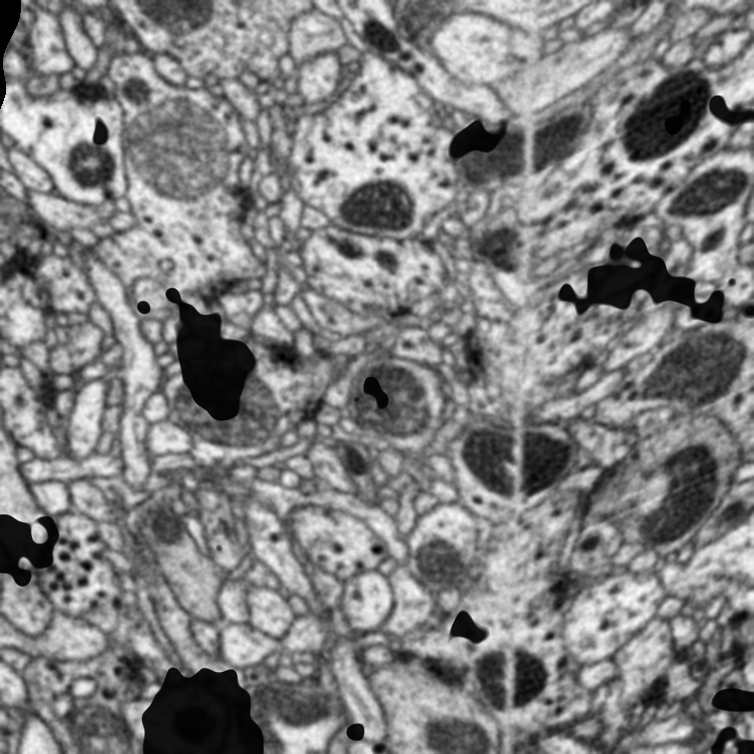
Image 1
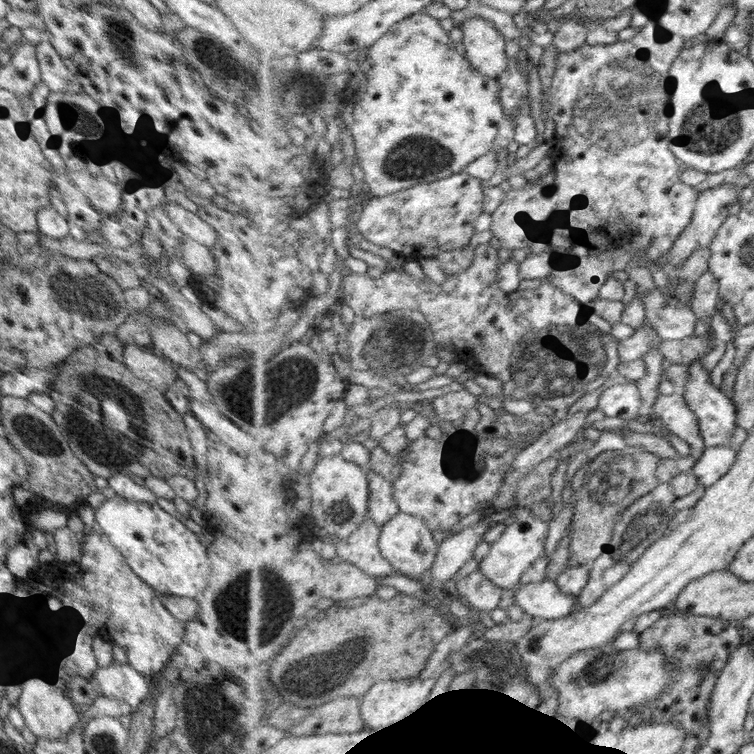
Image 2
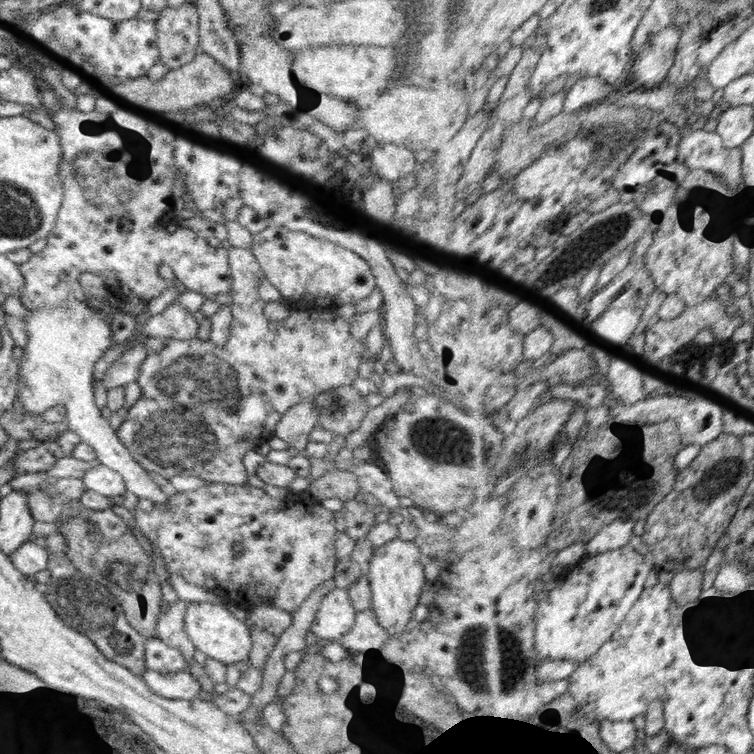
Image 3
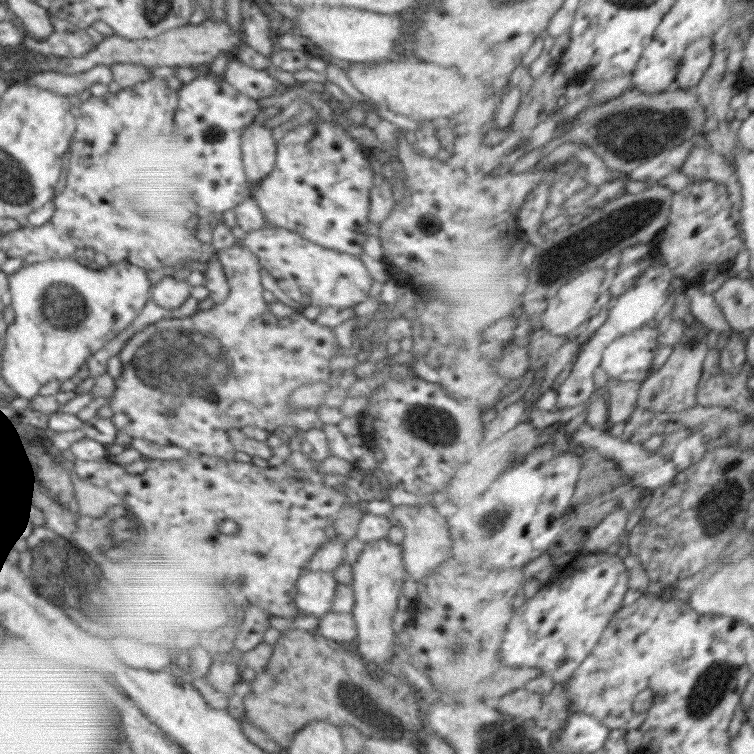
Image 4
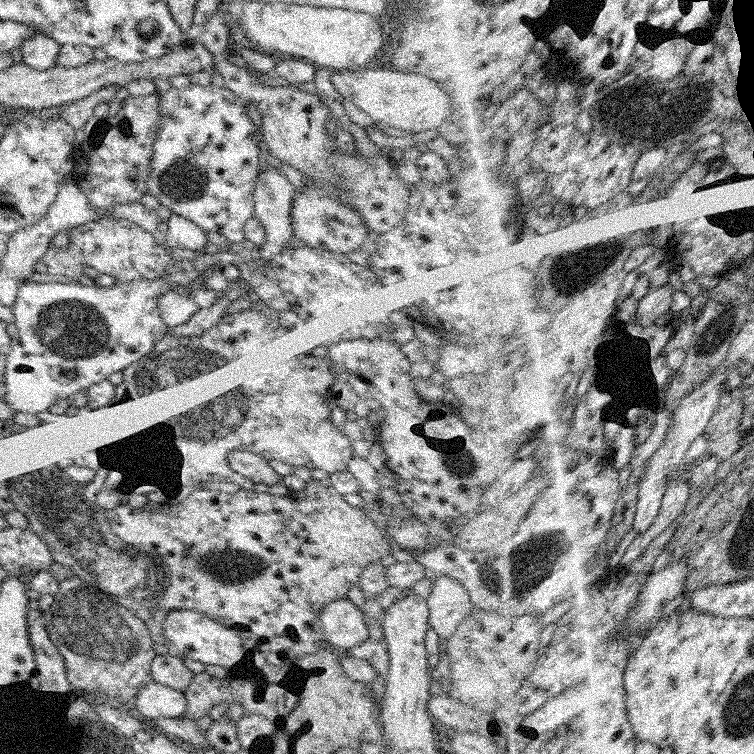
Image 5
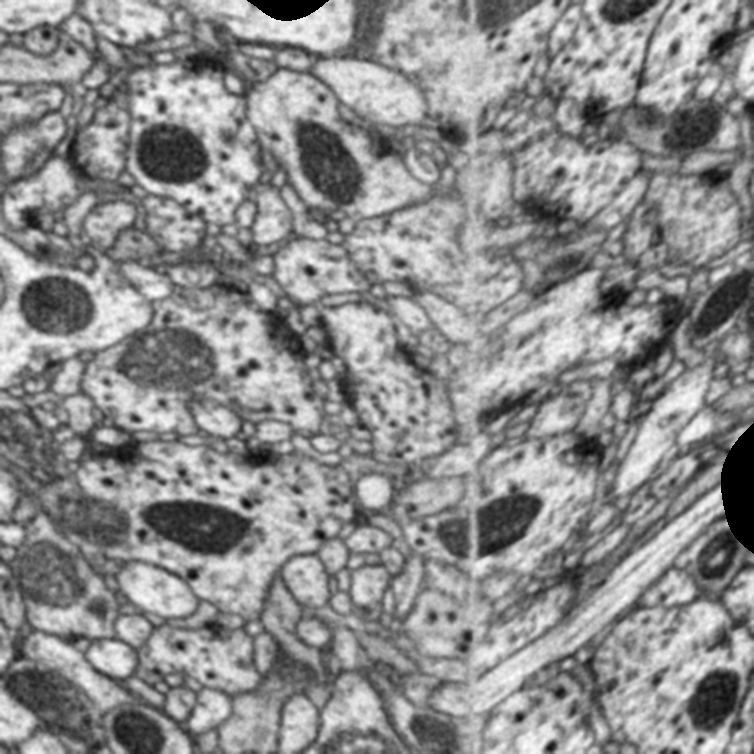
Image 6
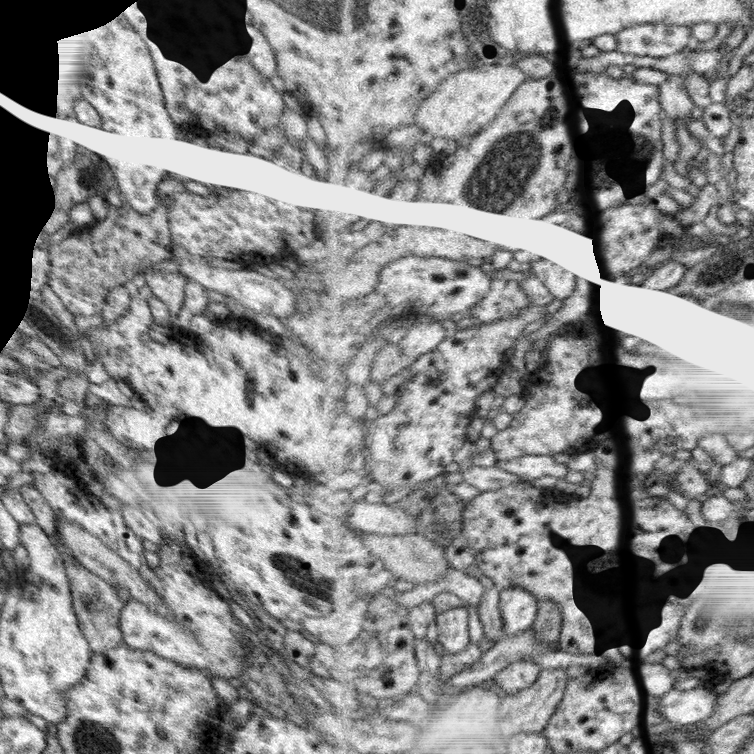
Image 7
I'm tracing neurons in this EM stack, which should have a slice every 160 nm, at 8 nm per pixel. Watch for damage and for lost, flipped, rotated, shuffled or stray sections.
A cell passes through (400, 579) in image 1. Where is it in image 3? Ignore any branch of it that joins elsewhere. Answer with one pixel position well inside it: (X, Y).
(366, 636)

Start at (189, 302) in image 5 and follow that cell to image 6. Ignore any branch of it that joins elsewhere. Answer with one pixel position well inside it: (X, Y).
(156, 287)

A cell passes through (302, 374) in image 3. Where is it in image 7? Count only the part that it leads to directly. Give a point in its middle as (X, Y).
(570, 405)

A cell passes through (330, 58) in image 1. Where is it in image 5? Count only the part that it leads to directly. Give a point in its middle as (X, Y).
(272, 199)

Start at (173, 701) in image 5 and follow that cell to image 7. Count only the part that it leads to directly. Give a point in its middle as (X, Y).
(680, 707)

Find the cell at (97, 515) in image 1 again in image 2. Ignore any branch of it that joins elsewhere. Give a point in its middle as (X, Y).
(672, 411)

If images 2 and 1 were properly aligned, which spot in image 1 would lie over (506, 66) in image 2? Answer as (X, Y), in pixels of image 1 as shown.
(290, 116)

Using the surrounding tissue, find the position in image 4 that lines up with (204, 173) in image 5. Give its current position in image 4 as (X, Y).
(198, 156)

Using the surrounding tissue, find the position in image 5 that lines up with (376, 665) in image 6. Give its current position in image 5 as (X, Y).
(412, 705)

